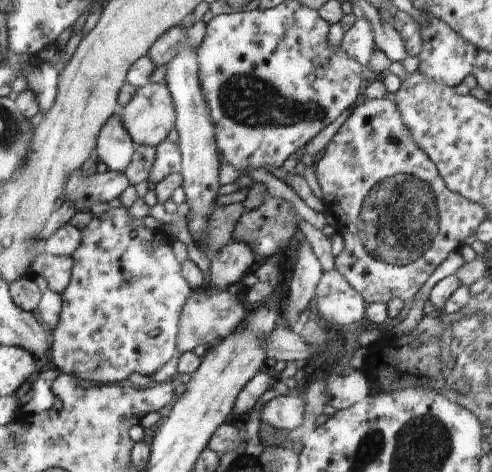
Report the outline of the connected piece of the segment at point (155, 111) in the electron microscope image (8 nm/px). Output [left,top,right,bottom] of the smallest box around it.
[122,83,178,148]

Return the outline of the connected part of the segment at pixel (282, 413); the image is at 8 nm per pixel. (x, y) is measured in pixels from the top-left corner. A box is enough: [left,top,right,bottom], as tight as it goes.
[260,395,304,431]

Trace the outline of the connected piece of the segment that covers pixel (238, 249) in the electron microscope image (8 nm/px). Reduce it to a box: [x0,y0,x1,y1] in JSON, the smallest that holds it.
[211,240,257,288]

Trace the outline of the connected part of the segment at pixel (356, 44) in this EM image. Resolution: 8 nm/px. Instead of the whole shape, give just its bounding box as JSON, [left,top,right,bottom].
[340,18,375,66]

